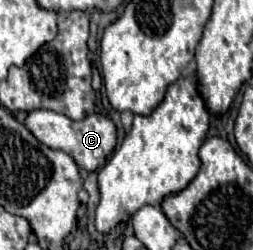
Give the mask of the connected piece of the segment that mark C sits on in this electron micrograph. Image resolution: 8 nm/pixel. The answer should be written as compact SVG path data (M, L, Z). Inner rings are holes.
M36 110L36 112L30 112L24 120L26 128L46 146L54 148L54 150L62 150L66 154L70 154L76 164L88 172L94 172L100 162L106 160L106 156L114 150L116 146L116 126L110 118L102 116L102 114L90 114L88 118L76 122L76 120L70 120L66 118L64 114L58 114L58 112L52 112L52 110Z

